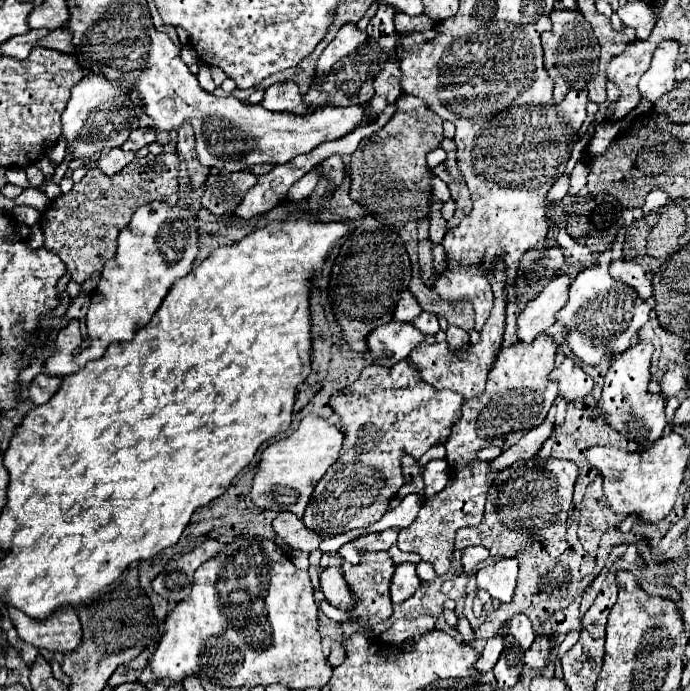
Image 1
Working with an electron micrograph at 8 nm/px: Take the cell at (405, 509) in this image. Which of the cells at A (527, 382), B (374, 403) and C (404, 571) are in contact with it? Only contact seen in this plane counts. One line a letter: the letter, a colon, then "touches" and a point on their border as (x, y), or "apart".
A: touches (415, 518)
B: touches (368, 525)
C: apart

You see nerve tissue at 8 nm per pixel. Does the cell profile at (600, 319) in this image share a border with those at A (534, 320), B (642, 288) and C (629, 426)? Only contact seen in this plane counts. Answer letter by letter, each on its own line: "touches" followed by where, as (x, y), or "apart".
A: touches (566, 301)
B: touches (627, 284)
C: touches (623, 350)

